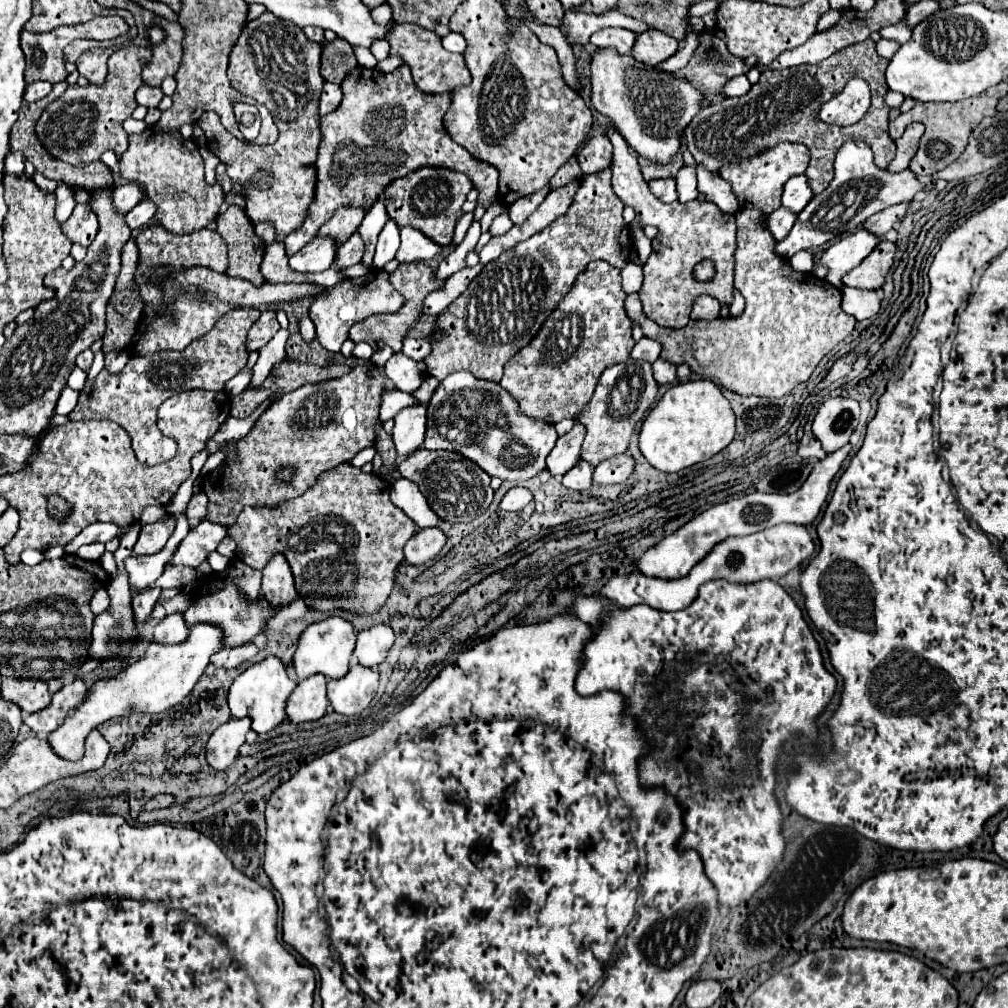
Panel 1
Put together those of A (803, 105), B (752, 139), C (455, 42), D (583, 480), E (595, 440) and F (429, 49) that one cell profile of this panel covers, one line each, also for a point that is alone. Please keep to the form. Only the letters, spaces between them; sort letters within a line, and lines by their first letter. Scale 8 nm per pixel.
A B
C
D
E
F

